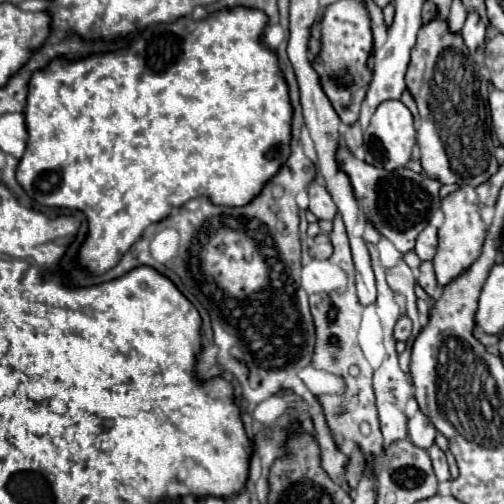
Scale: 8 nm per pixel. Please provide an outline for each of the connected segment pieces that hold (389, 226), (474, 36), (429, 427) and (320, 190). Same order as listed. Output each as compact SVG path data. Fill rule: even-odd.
M346 145L338 147L336 163L340 171L344 171L350 177L350 183L352 183L356 201L360 203L360 213L364 215L364 219L372 223L380 235L390 239L400 253L414 249L414 239L428 225L430 213L438 209L440 183L422 173L414 173L406 167L398 167L398 171L386 171L386 169L368 165L366 161L356 159Z
M470 13L468 19L466 19L466 25L462 29L462 39L464 39L464 45L468 47L468 51L474 55L476 49L484 43L484 23L478 19L476 13Z
M416 413L414 417L408 419L408 439L412 445L428 449L430 445L434 445L434 437L436 437L436 427L422 413Z
M312 181L312 183L308 185L308 195L310 195L310 207L308 207L308 209L310 209L318 219L330 219L330 221L332 221L338 209L336 209L330 193L326 191L324 183L322 183L322 181Z

